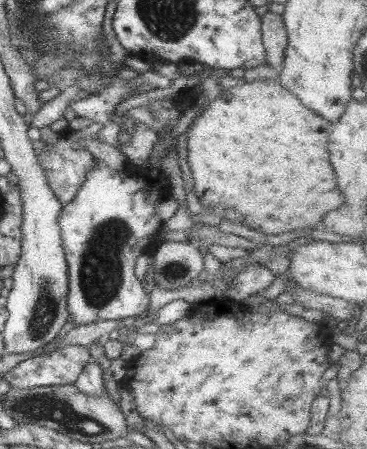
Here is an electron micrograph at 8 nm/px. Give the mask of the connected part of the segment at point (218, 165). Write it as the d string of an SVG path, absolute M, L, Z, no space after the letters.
M258 80L258 82L245 83L243 85L236 85L223 91L214 98L202 113L196 117L194 123L191 124L187 130L188 145L188 164L194 176L196 186L193 188L193 193L197 196L203 210L218 210L224 206L230 206L234 210L238 210L240 214L244 214L248 218L248 222L242 222L246 226L253 228L258 232L264 234L284 234L284 232L308 232L313 228L314 224L322 224L320 220L330 212L340 207L342 202L342 194L336 188L336 178L334 178L334 170L328 162L330 154L328 154L328 136L332 132L333 123L328 122L324 117L316 114L313 110L306 108L302 101L289 90L286 90L279 81L270 82L270 80Z

